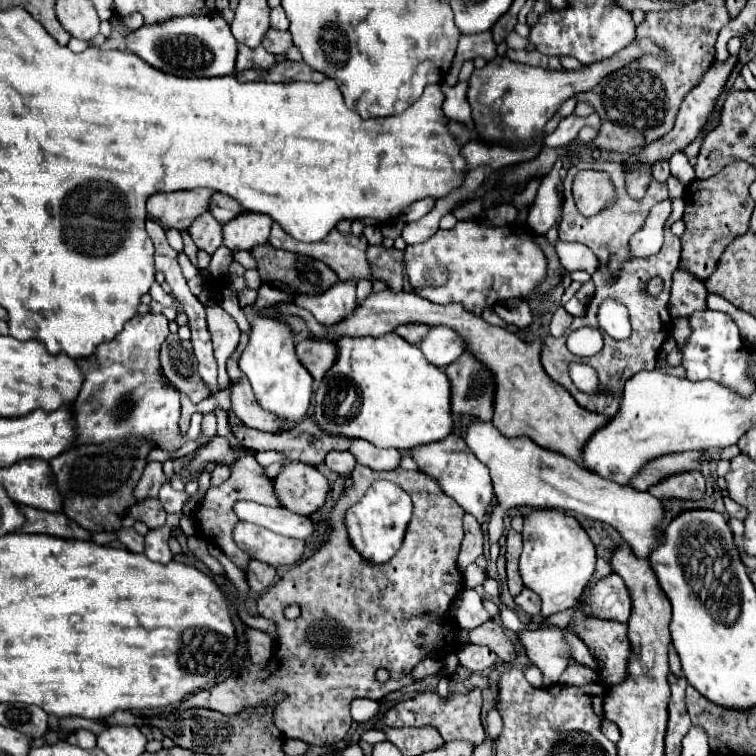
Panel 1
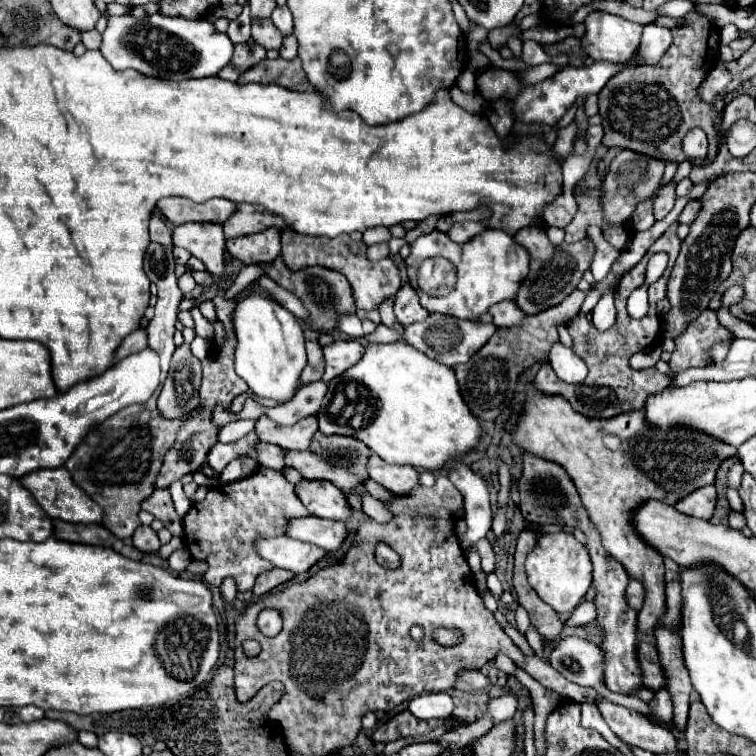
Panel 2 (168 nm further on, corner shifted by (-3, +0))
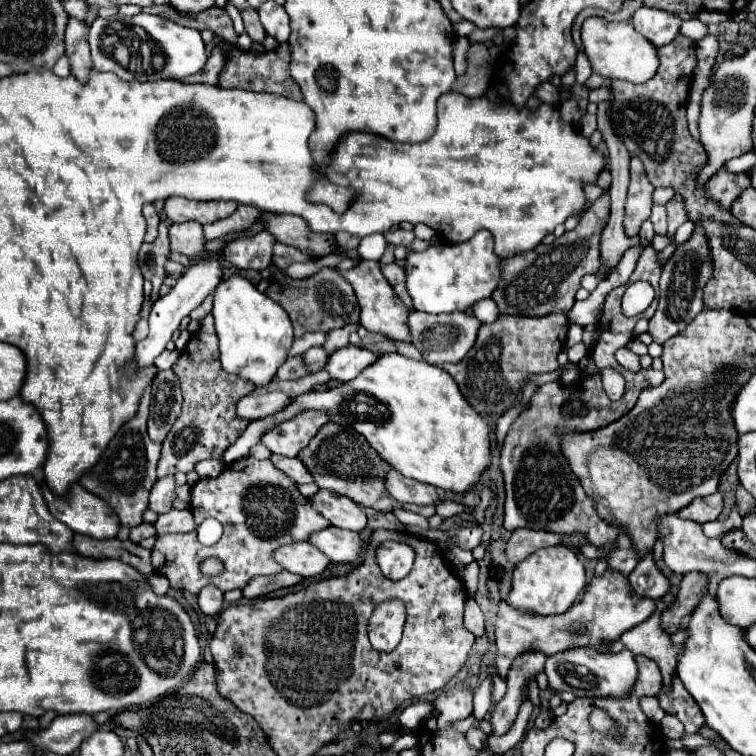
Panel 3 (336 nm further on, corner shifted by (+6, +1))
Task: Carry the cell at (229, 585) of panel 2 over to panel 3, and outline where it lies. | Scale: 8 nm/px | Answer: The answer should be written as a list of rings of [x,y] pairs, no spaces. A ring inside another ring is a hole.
[[[212,584],[204,586],[204,588],[200,590],[200,594],[198,594],[198,606],[200,606],[202,614],[206,614],[206,616],[218,614],[218,612],[224,608],[222,590],[216,588],[216,586],[212,586]]]

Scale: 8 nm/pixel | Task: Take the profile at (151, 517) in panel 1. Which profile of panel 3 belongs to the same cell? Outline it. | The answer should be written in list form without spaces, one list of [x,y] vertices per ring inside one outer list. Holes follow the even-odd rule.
[[[164,476],[160,478],[152,492],[150,492],[150,510],[164,514],[172,510],[172,502],[176,500],[176,482],[174,476]]]

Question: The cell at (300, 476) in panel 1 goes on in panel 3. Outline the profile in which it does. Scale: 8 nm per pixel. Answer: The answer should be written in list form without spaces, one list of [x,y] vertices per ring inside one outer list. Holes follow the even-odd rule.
[[[320,490],[314,498],[310,498],[310,502],[326,520],[330,520],[332,526],[354,530],[354,532],[366,528],[366,514],[362,506],[358,506],[346,496],[332,494],[330,490]]]

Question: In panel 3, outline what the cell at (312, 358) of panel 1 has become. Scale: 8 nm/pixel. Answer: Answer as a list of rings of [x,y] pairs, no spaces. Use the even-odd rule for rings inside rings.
[[[348,346],[328,356],[328,362],[324,368],[330,372],[332,380],[348,382],[348,380],[354,380],[364,368],[368,368],[368,364],[374,364],[374,362],[376,362],[374,352],[358,346]]]

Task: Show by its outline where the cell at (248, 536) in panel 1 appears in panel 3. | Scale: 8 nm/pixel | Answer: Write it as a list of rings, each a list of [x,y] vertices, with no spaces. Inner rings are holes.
[[[310,542],[288,544],[284,548],[278,548],[274,552],[274,556],[276,556],[276,562],[282,564],[286,570],[300,574],[304,578],[320,576],[328,568],[328,564],[332,562],[332,560],[328,560],[328,556],[324,556]]]

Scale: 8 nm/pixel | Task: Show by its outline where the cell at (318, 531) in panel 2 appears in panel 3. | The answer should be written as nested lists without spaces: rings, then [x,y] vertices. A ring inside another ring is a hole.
[[[336,526],[312,534],[310,542],[336,564],[354,564],[362,550],[362,538],[358,532]]]

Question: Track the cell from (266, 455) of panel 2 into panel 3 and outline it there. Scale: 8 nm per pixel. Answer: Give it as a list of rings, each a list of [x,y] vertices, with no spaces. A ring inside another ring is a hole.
[[[272,454],[270,460],[272,460],[272,464],[278,470],[282,470],[284,474],[288,474],[296,484],[310,484],[310,482],[314,482],[312,474],[308,472],[308,468],[298,458],[286,458],[286,456]]]

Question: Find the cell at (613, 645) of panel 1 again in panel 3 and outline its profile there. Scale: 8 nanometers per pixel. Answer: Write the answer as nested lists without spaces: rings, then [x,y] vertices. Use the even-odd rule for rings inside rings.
[[[674,678],[674,686],[670,690],[662,690],[658,702],[664,708],[664,712],[674,714],[684,724],[688,734],[698,734],[698,730],[704,726],[704,716],[696,700],[692,700],[688,690],[680,682],[680,678]]]

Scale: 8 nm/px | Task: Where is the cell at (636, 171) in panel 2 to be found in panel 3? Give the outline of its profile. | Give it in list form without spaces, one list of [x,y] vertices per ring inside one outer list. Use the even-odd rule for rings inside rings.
[[[608,192],[598,198],[580,218],[572,232],[556,238],[550,246],[536,246],[530,252],[516,254],[514,258],[500,262],[500,284],[492,292],[500,314],[508,316],[546,316],[552,312],[564,312],[574,306],[576,290],[586,274],[596,274],[600,270],[600,234],[610,214]]]

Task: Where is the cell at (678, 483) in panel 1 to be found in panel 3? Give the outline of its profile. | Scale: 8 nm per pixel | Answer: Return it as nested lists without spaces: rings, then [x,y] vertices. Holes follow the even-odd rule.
[[[716,492],[716,494],[706,496],[706,498],[696,498],[690,506],[682,508],[678,512],[678,516],[684,518],[684,520],[692,520],[692,522],[704,524],[704,522],[716,520],[720,516],[720,512],[722,512],[722,506],[724,506],[722,494]]]

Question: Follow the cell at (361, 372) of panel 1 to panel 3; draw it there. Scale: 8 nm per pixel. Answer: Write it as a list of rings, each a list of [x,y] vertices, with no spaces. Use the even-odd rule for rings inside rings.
[[[384,354],[380,356],[372,366],[368,366],[358,378],[344,382],[340,386],[334,386],[326,392],[308,392],[298,398],[294,398],[282,412],[268,416],[264,420],[252,422],[246,432],[230,446],[226,448],[222,460],[224,464],[232,464],[244,456],[248,456],[248,450],[260,442],[260,434],[266,432],[272,424],[272,420],[288,420],[296,412],[302,410],[328,410],[330,422],[350,426],[356,432],[360,432],[370,446],[400,474],[406,478],[418,480],[422,484],[430,484],[442,490],[450,490],[454,494],[466,494],[472,486],[478,484],[484,470],[490,468],[490,426],[480,418],[480,414],[470,408],[468,400],[464,400],[458,384],[452,380],[452,376],[428,362],[416,362],[402,354]]]

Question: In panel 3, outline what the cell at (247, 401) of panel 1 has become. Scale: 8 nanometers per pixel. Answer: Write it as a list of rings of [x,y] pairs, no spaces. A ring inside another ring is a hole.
[[[306,410],[300,412],[294,420],[282,422],[280,428],[268,430],[262,436],[262,444],[266,444],[274,454],[282,454],[288,458],[296,458],[300,450],[308,446],[312,436],[328,422],[328,414],[322,410]]]

